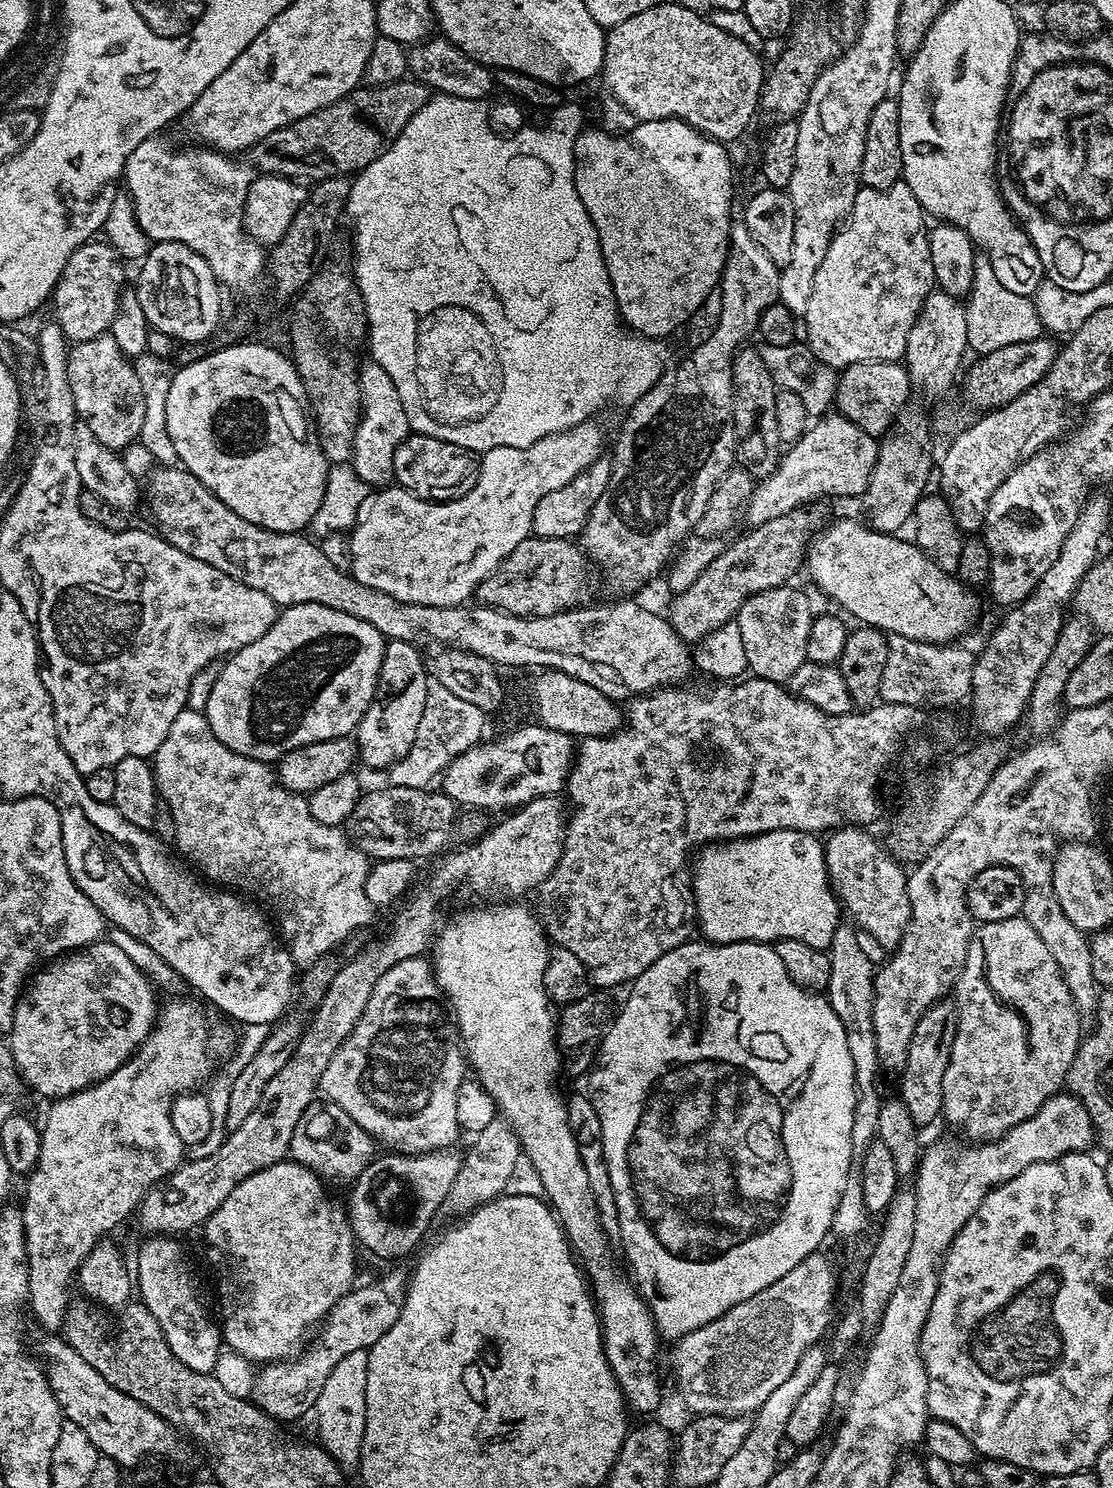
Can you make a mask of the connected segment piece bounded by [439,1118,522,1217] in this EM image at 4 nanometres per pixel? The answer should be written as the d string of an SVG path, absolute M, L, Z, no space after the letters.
M495 1118L487 1123L482 1131L471 1137L472 1145L468 1153L463 1153L460 1169L454 1178L454 1186L450 1186L450 1194L442 1202L439 1215L456 1216L495 1200L497 1196L505 1195L506 1182L510 1182L510 1174L514 1174L514 1166L518 1166L522 1155L520 1139L512 1131L511 1124L503 1118Z

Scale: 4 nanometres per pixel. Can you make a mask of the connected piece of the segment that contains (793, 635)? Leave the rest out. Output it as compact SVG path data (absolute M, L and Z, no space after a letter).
M793 586L771 588L753 592L734 617L738 630L742 630L742 646L746 650L747 671L757 680L784 684L806 662L806 638L814 611L808 600Z

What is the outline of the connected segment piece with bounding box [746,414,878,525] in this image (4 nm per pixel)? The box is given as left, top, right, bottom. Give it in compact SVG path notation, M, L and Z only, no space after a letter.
M831 415L822 417L817 424L816 421L809 423L796 443L781 455L780 462L771 476L755 485L751 501L746 509L747 515L752 515L753 525L765 524L782 514L793 512L795 508L816 502L819 496L863 497L876 465L877 437L866 434L866 430L862 430L845 416Z

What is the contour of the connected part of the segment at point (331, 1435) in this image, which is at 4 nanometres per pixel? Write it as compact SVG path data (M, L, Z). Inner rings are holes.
M367 1351L351 1352L334 1366L322 1394L314 1409L316 1432L320 1447L326 1449L330 1458L334 1458L345 1470L355 1469L360 1462L362 1434L366 1426L366 1370L368 1369Z

